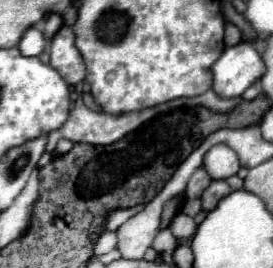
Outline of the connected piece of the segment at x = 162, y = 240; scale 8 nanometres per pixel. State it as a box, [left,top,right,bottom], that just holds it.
[153,228,177,252]

